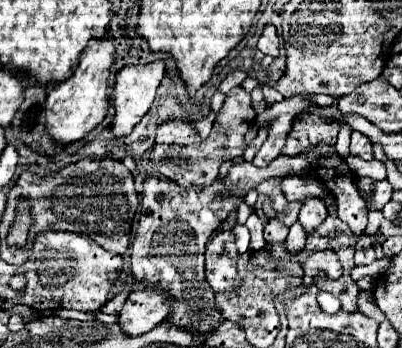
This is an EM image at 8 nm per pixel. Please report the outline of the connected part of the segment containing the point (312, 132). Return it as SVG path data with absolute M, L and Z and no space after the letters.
M299 114L293 120L293 130L287 136L287 144L283 148L283 154L301 154L303 150L319 144L319 142L327 142L327 144L335 144L337 142L337 134L339 134L341 124L339 122L329 122L321 116L315 114Z

